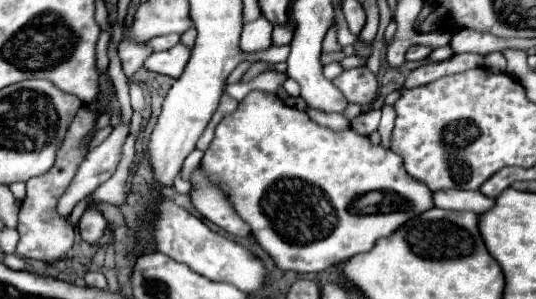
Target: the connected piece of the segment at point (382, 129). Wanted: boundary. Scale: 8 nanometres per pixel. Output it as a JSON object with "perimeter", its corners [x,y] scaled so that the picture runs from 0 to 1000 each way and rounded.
{"perimeter":[[[728,351],[713,358],[713,405],[709,405],[709,425],[705,425],[705,445],[713,458],[713,492],[716,498],[728,498],[728,445],[731,445],[731,425],[735,425],[735,365]]]}

